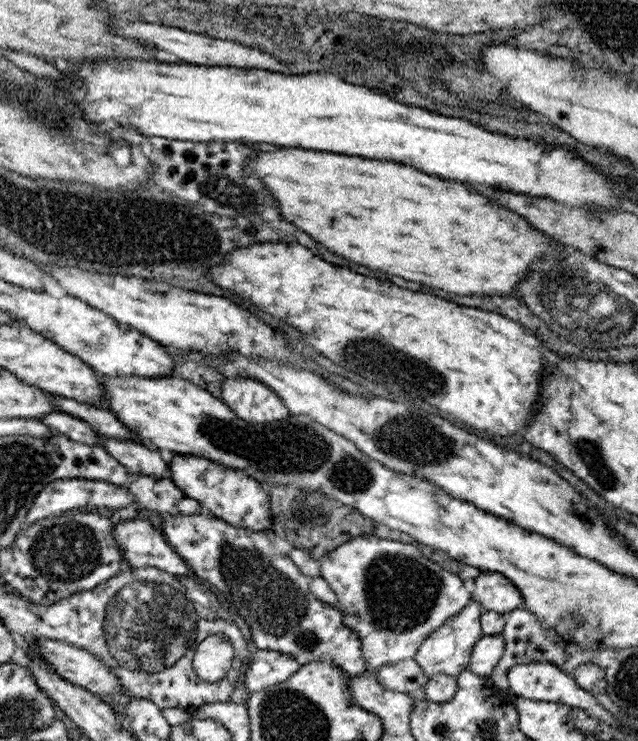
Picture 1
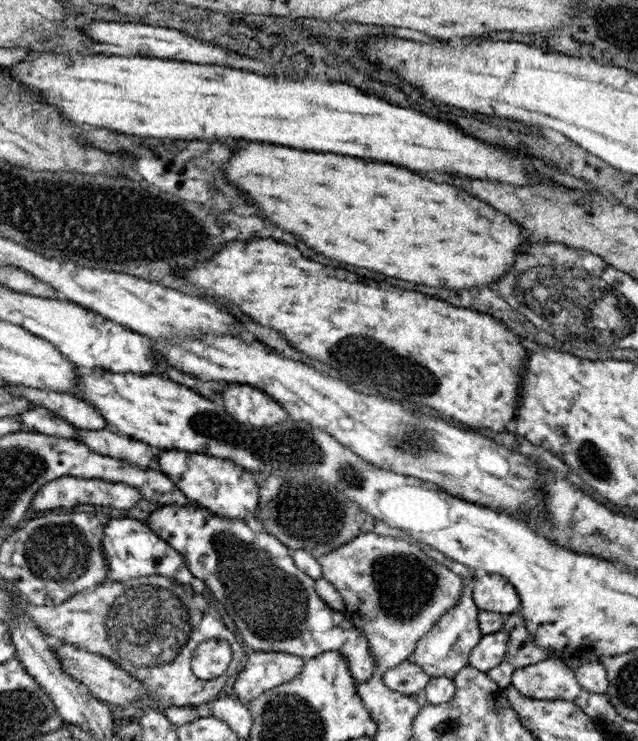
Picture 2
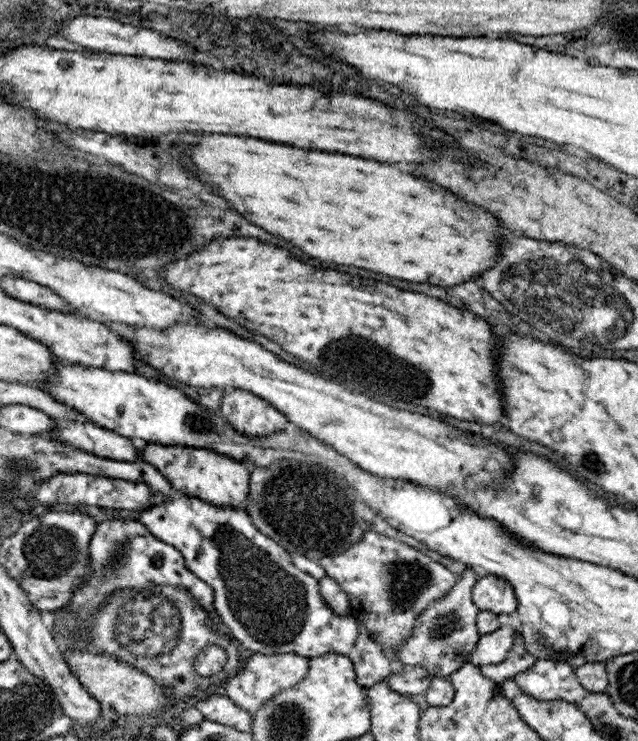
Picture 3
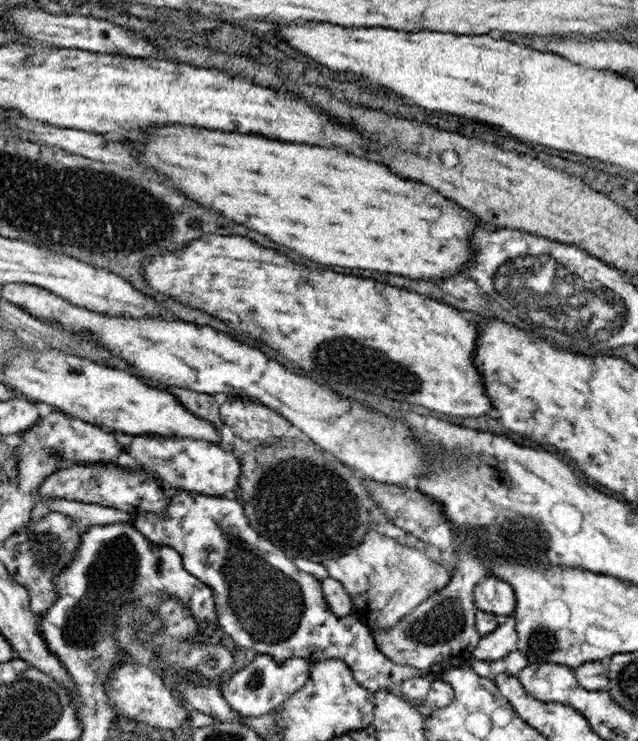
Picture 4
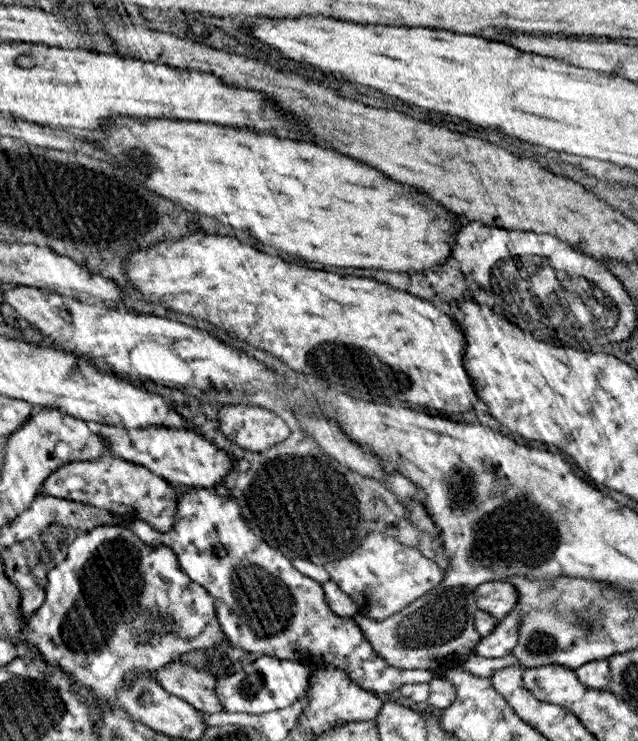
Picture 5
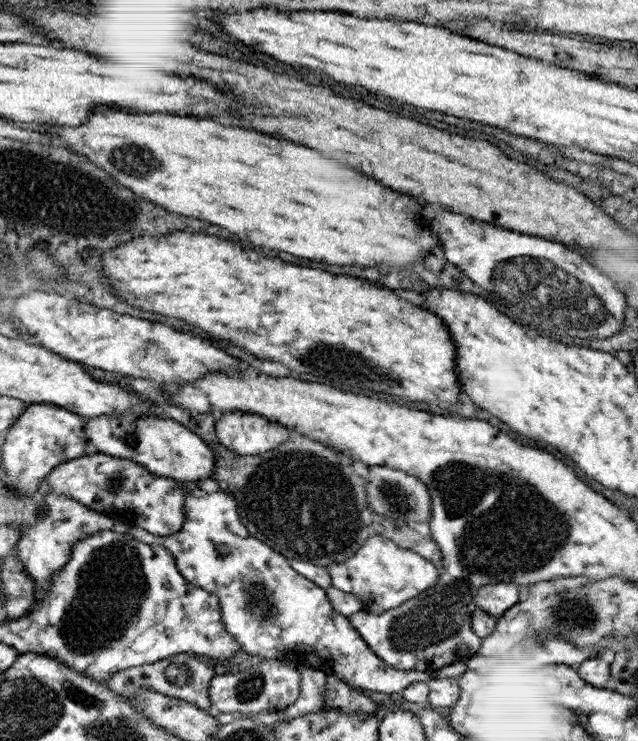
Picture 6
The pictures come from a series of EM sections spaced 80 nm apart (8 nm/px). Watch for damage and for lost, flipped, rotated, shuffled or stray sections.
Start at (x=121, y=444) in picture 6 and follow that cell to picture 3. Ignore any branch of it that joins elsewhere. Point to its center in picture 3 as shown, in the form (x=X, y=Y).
(x=197, y=472)

